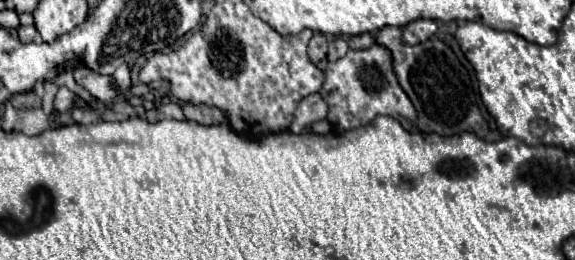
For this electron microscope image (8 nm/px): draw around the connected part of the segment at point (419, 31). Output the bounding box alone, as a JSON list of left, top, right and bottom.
[404,19,438,45]

